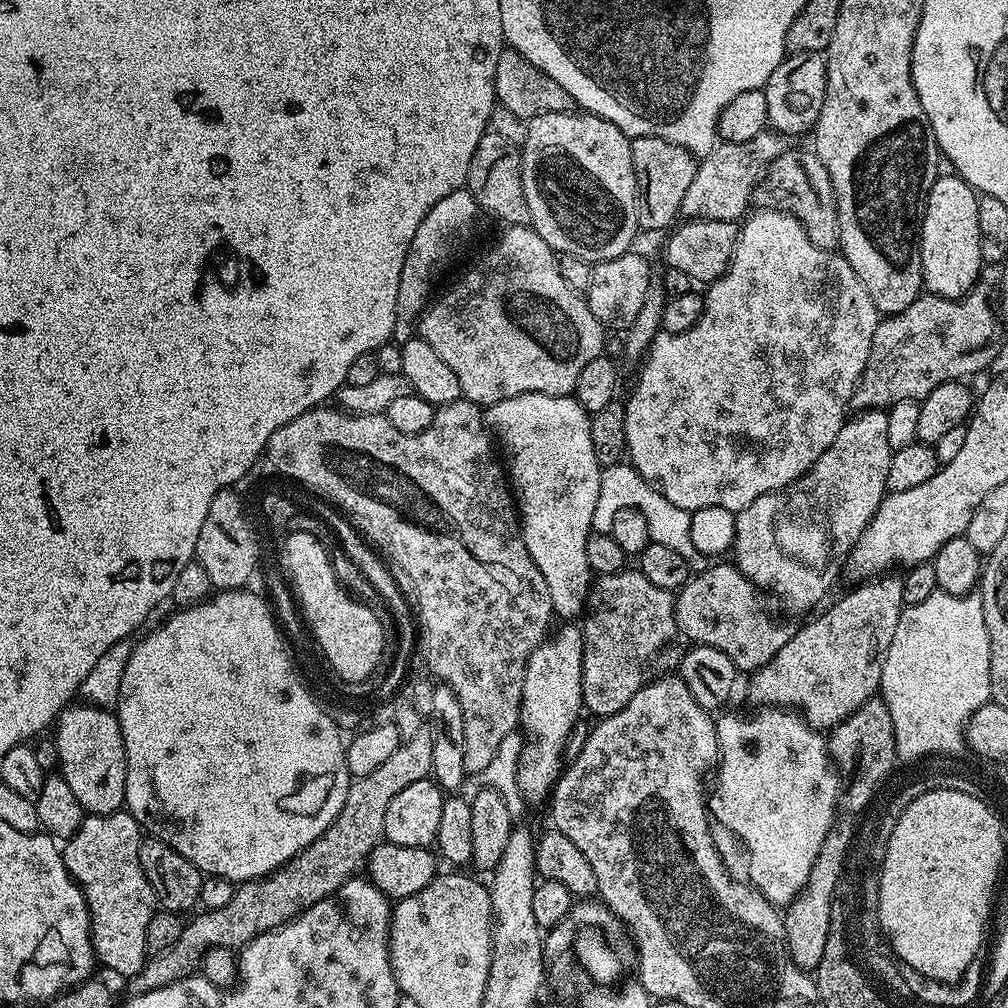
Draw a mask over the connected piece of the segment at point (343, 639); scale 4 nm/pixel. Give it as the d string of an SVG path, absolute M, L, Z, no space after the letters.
M288 532L283 540L288 544L288 552L278 552L278 556L288 560L288 569L292 571L292 580L296 580L300 600L304 600L308 620L312 620L320 644L328 648L332 664L336 664L344 676L352 676L352 680L356 680L356 676L365 676L368 668L376 664L376 656L382 660L386 656L381 617L372 613L375 611L369 605L360 603L336 577L325 541L312 534L292 532Z

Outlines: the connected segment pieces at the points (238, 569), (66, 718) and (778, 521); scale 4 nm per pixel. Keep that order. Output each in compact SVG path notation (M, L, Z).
M227 490L214 494L210 510L206 510L206 522L196 543L195 563L200 564L216 590L240 590L252 576L260 552L256 549L256 536L252 533L250 518L240 513L240 504Z
M76 702L60 713L55 728L59 775L64 777L66 786L74 790L74 798L78 798L85 813L105 816L121 811L125 807L128 759L115 711L87 702Z
M860 410L855 415L853 420L852 417L845 419L842 430L838 430L838 438L830 442L822 458L814 462L807 474L781 491L750 502L750 506L736 513L736 541L731 551L736 567L750 583L765 593L773 592L792 612L811 613L811 608L835 586L840 572L842 576L845 571L852 547L888 492L886 474L890 474L890 458L894 451L886 435L888 413Z

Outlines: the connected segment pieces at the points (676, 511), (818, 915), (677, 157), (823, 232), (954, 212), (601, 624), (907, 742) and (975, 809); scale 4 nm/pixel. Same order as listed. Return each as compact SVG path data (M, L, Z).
M621 462L601 471L600 485L598 486L598 506L594 506L594 518L592 519L593 529L597 533L607 533L614 522L614 514L618 514L618 510L623 508L636 508L642 514L646 514L646 522L654 530L668 528L669 537L667 536L667 539L670 541L672 549L678 554L682 554L682 558L686 558L688 567L693 573L704 572L709 568L709 557L703 556L698 550L698 546L694 546L693 539L690 538L692 513L674 506L674 502L666 499L653 484L643 480L628 462Z
M837 819L826 834L826 842L822 842L822 850L818 850L818 858L814 858L814 866L810 870L810 878L803 890L787 905L784 917L784 937L788 943L788 952L795 964L804 971L813 971L822 958L828 933L834 928L834 911L832 902L836 887L840 884L840 871L844 868L844 859L852 848L852 839L856 836L856 828L848 820Z
M637 136L632 140L632 157L636 171L636 187L638 189L638 211L640 228L656 232L659 228L668 230L677 223L680 216L682 198L686 198L686 189L694 182L697 157L687 152L674 142L666 142L666 138L657 136Z
M785 150L773 162L760 185L756 187L754 200L765 209L787 212L804 225L808 236L819 248L835 249L840 243L838 230L838 210L836 195L830 182L830 174L826 174L826 166L816 157L815 151L792 152Z
M960 176L936 177L920 227L920 261L924 288L931 295L957 300L977 287L980 268L985 267L978 238L978 193Z
M621 570L597 575L588 593L586 611L583 613L584 657L582 658L582 698L584 707L596 718L618 714L634 694L644 687L649 675L648 667L654 664L658 653L677 639L676 602L673 593L662 590L638 570Z
M938 590L923 602L907 605L898 618L894 642L890 642L890 650L886 650L886 662L882 662L878 696L890 710L896 755L901 761L963 753L968 719L992 700L990 634L986 630L982 598L978 594L955 596Z
M932 789L916 797L897 819L892 830L891 841L885 846L884 856L888 859L886 866L886 922L888 932L894 934L896 948L900 948L900 956L908 960L908 964L916 964L920 972L928 972L928 976L937 976L938 982L953 984L961 980L970 962L981 955L980 943L984 940L984 923L988 920L988 911L992 908L992 891L996 888L996 879L1000 876L1000 863L1004 860L1004 832L1000 829L1000 816L980 799L979 796L959 792L954 789Z

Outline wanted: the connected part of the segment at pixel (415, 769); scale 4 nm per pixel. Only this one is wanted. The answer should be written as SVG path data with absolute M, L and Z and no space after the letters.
M421 730L414 738L404 740L400 748L394 750L394 754L390 754L390 758L386 758L386 762L382 762L382 766L378 766L378 770L374 770L374 774L366 774L353 779L345 791L344 805L338 818L317 840L310 842L310 846L306 846L306 850L302 850L289 864L284 864L277 872L271 872L261 880L250 880L246 884L239 885L234 898L230 898L230 902L226 902L226 906L201 911L201 916L193 915L191 917L193 920L189 919L185 923L178 942L174 942L174 946L170 946L170 950L155 953L154 958L150 958L142 966L140 973L131 977L131 991L139 994L158 990L162 986L170 986L174 982L184 980L187 976L197 975L200 959L204 957L208 948L226 946L233 950L239 950L254 938L261 936L263 932L269 932L271 928L281 928L283 924L289 924L295 916L302 915L310 906L322 902L322 898L334 894L346 881L353 879L359 873L356 872L359 868L361 871L368 855L375 850L377 844L381 843L386 822L386 809L390 806L390 801L401 790L406 790L406 786L410 786L410 782L429 779L432 770L430 754L434 747L432 737L431 731Z

